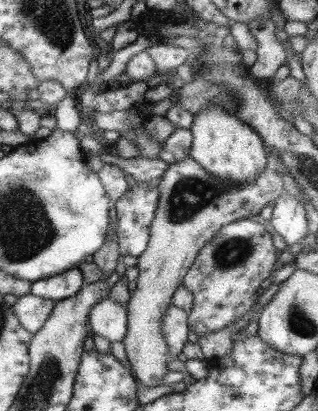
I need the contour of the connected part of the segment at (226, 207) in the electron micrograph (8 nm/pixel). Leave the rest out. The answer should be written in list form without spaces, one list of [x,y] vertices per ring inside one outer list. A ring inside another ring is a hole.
[[[190,157],[178,163],[167,165],[167,170],[158,179],[158,182],[158,205],[149,227],[146,249],[136,258],[138,276],[135,281],[135,291],[132,292],[127,303],[127,326],[124,338],[121,340],[135,381],[147,387],[160,385],[160,380],[168,372],[166,362],[170,354],[168,354],[168,346],[162,338],[162,317],[166,308],[171,305],[173,292],[178,284],[181,284],[198,251],[218,233],[222,226],[238,219],[258,215],[268,202],[278,199],[284,192],[279,174],[268,166],[256,174],[251,182],[236,183],[235,186],[231,186],[230,182],[219,180],[212,174],[205,172]]]

